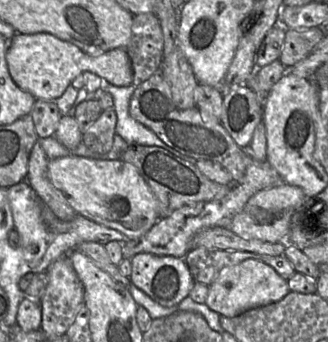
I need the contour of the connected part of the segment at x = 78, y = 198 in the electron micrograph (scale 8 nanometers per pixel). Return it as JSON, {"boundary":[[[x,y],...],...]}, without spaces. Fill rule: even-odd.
{"boundary":[[[70,154],[49,160],[48,176],[77,215],[119,231],[126,240],[142,237],[160,219],[155,196],[130,163],[119,159],[101,160]]]}

